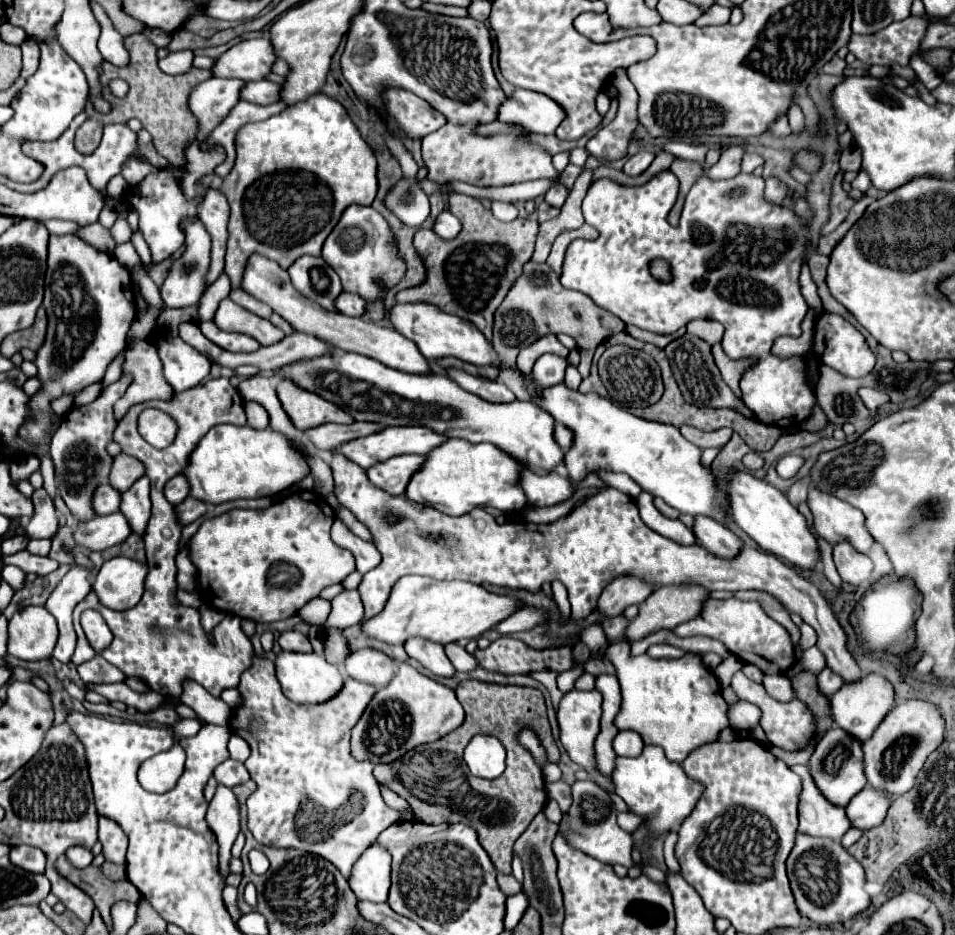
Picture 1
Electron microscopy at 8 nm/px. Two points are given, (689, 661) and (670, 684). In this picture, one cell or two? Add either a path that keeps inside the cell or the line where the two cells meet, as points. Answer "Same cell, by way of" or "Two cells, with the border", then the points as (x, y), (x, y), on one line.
Same cell, by way of (673, 686)

